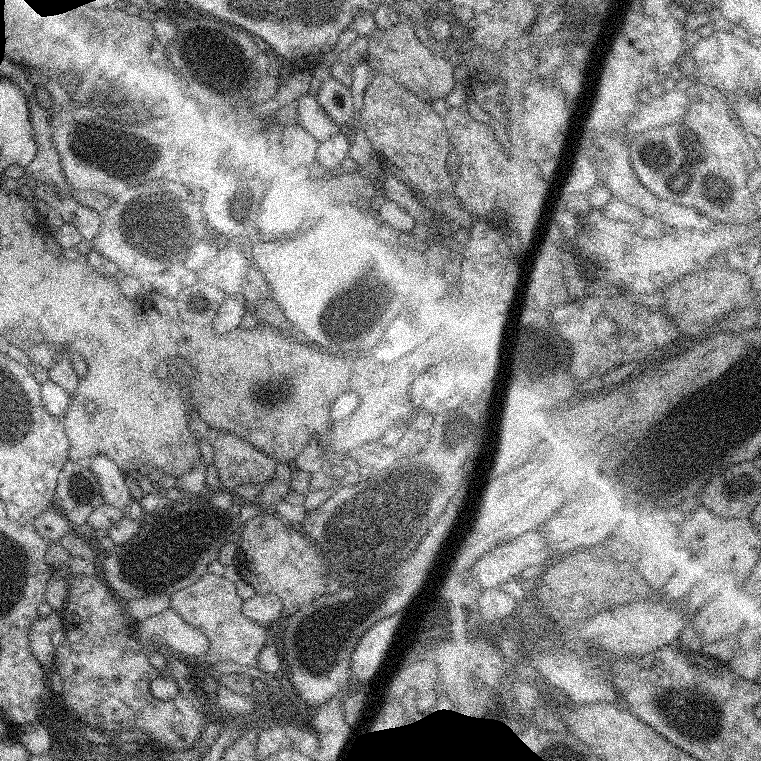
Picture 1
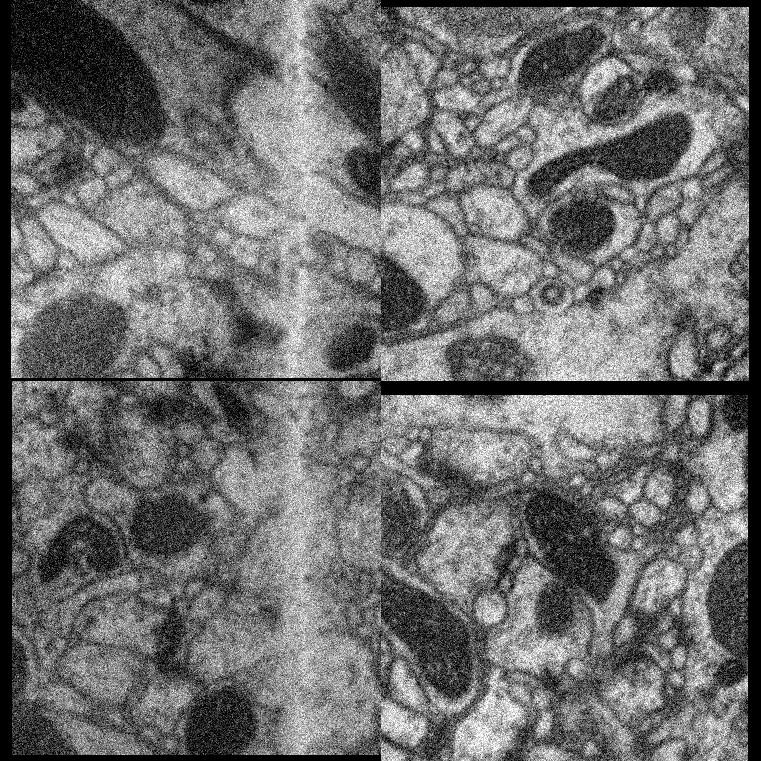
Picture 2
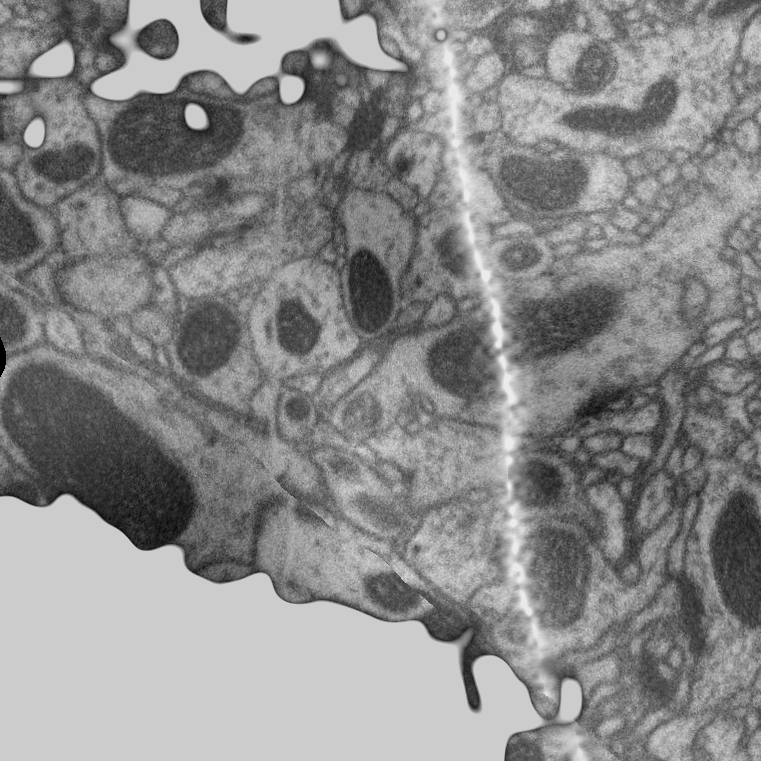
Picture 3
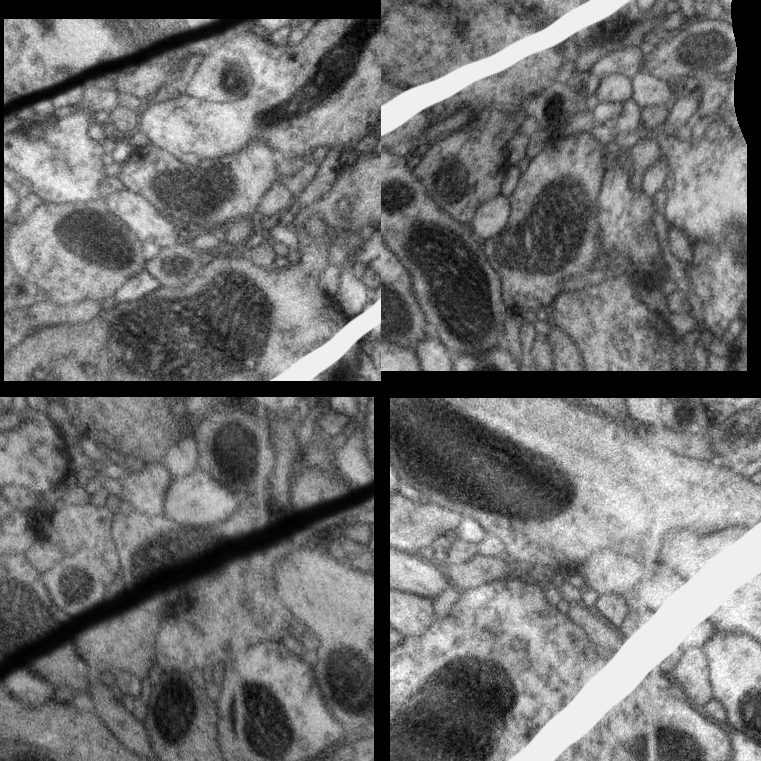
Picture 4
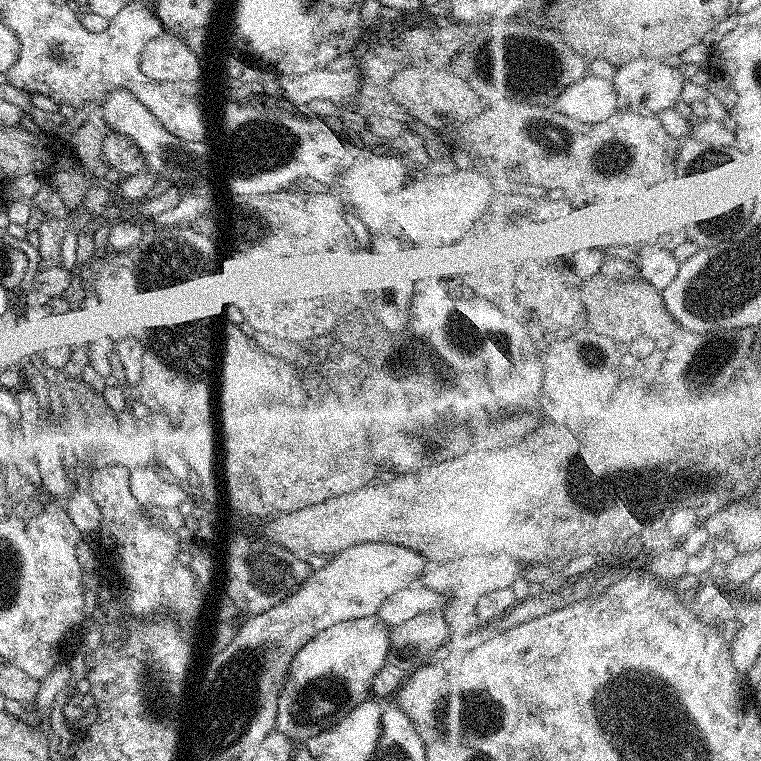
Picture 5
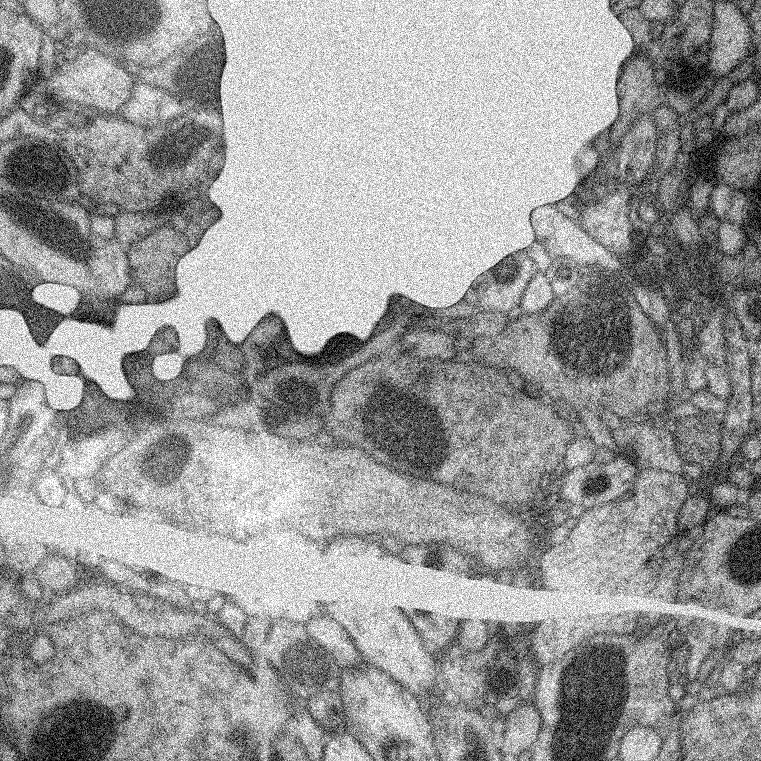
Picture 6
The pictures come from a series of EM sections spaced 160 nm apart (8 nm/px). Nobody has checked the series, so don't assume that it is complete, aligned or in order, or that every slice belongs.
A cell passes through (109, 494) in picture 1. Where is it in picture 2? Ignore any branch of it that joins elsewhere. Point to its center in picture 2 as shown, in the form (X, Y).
(630, 491)

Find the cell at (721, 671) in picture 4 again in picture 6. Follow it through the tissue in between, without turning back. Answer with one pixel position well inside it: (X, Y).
(393, 725)

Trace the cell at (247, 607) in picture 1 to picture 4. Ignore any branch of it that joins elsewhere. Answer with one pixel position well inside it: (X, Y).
(490, 220)

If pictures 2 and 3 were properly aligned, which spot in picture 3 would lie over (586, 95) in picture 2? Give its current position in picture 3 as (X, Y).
(562, 69)

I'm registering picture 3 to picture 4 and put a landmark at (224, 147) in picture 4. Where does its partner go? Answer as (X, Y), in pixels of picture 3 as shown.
(575, 126)

